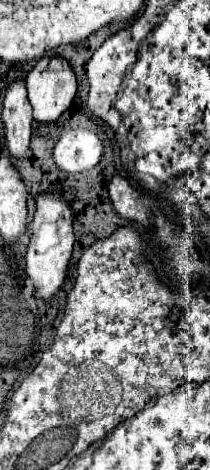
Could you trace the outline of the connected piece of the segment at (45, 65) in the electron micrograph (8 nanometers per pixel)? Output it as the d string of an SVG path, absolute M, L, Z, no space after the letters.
M41 58L27 74L29 102L37 122L55 122L73 102L77 92L75 72L69 62L61 72L49 70L49 58Z

